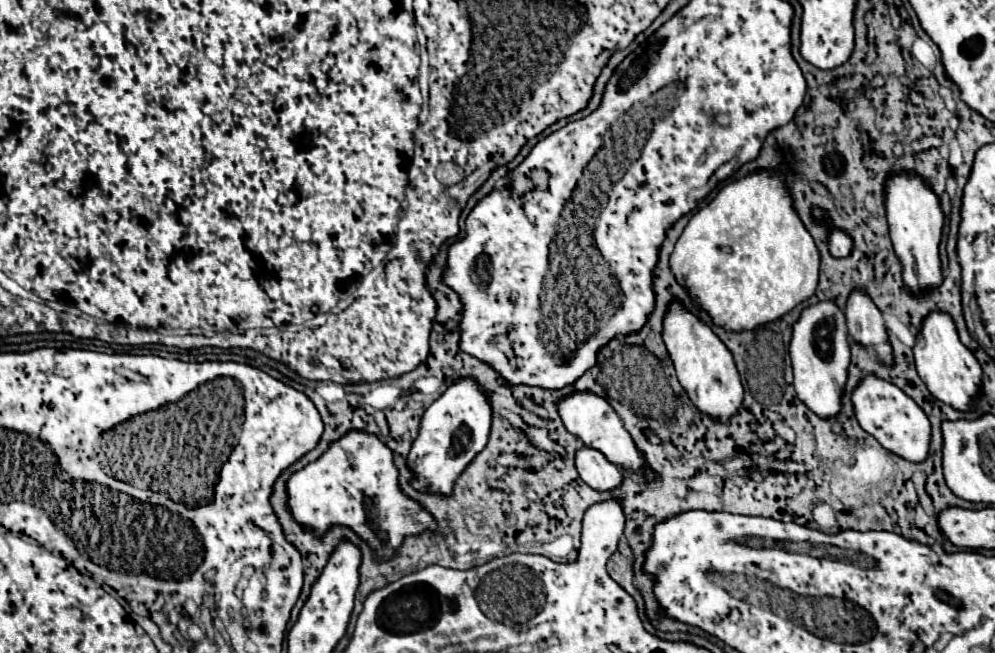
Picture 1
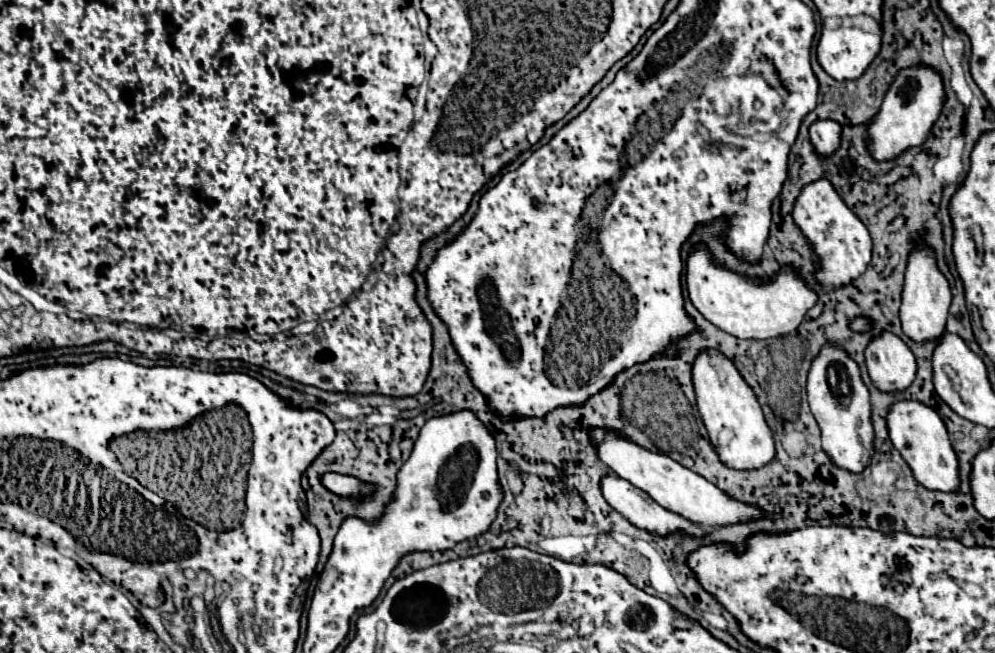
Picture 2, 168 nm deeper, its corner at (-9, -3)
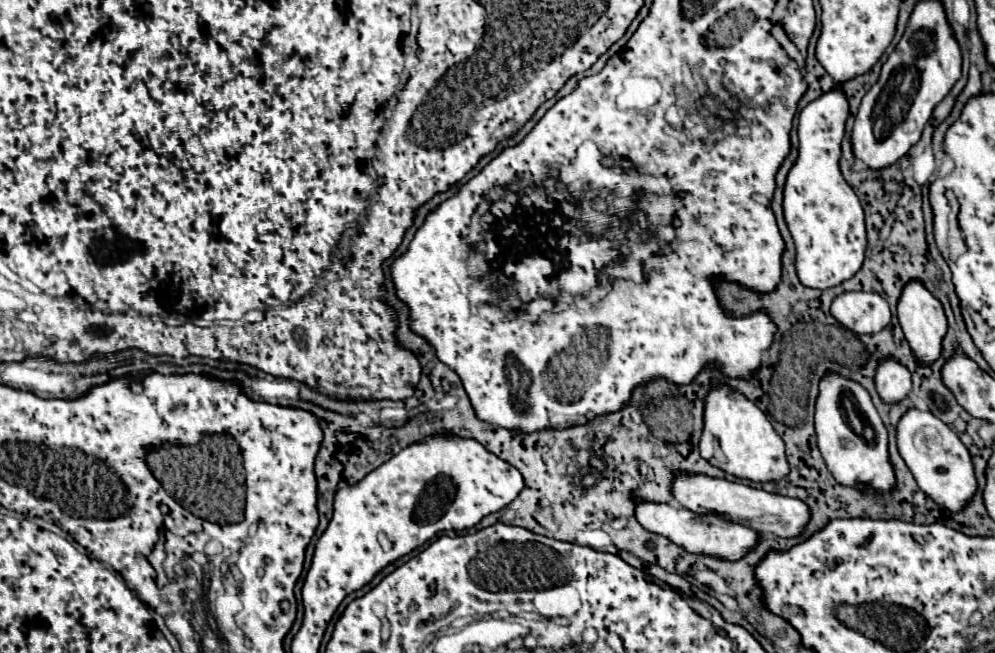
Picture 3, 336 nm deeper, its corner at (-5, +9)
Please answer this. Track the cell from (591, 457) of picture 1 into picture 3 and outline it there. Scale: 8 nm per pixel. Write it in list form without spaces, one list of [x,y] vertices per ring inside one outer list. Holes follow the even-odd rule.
[[[633,496],[631,500],[635,504],[635,518],[645,530],[661,534],[661,536],[669,538],[671,542],[675,542],[695,554],[711,554],[711,556],[719,556],[725,560],[739,560],[739,556],[745,556],[759,540],[755,530],[735,524],[735,522],[729,522],[729,520],[721,518],[719,514],[697,514],[697,512],[685,510],[685,508],[675,508],[671,504],[649,502],[639,496]]]

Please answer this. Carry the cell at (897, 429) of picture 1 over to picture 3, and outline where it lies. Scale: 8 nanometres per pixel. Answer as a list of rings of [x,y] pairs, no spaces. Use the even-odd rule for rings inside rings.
[[[909,408],[897,424],[897,448],[909,470],[913,472],[919,488],[927,492],[937,504],[943,504],[951,512],[959,512],[977,490],[973,474],[971,454],[959,440],[959,436],[929,410]]]

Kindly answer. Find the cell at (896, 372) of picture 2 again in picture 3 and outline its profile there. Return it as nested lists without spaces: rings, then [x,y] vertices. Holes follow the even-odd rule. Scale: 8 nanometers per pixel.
[[[879,358],[875,370],[875,386],[883,402],[895,404],[903,400],[911,390],[909,370],[895,358]]]

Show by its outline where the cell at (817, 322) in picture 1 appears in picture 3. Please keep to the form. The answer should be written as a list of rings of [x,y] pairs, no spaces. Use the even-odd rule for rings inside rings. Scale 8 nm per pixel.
[[[833,370],[823,374],[815,400],[815,432],[827,468],[841,484],[879,492],[895,488],[895,474],[887,452],[887,428],[883,426],[869,392],[859,382],[843,378]]]

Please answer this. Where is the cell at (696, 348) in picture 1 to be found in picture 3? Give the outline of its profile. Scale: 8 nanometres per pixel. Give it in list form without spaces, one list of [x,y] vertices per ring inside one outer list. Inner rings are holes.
[[[711,380],[709,392],[705,396],[703,436],[699,450],[701,456],[713,466],[725,470],[727,474],[753,482],[779,480],[789,472],[785,460],[785,444],[773,430],[767,416],[739,390],[715,380]]]

